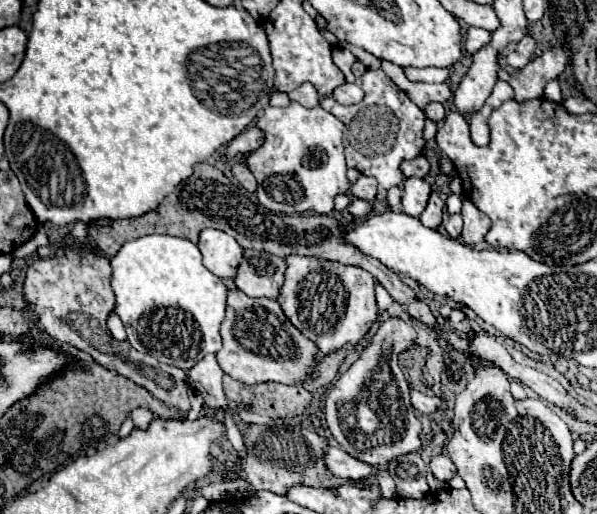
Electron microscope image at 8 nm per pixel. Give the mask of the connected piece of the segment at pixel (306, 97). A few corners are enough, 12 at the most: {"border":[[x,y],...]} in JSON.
{"border":[[311,83],[289,93],[291,101],[303,107],[319,103],[317,91]]}

